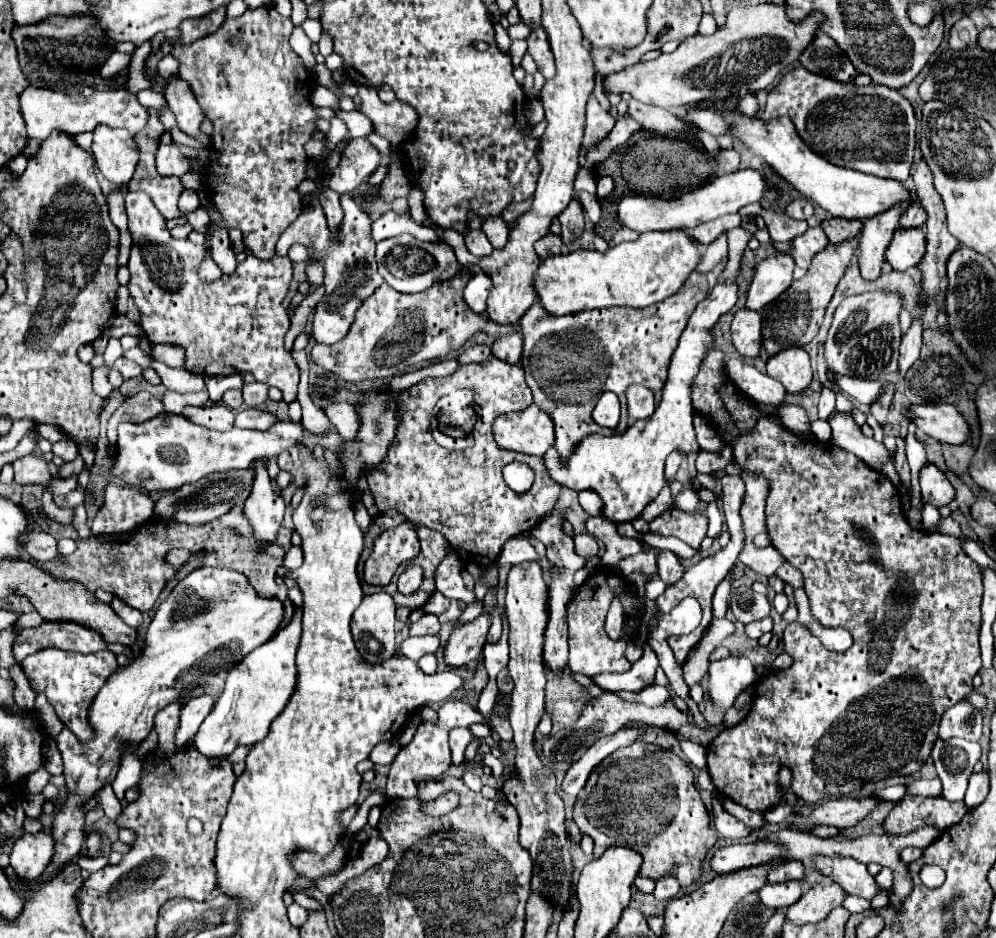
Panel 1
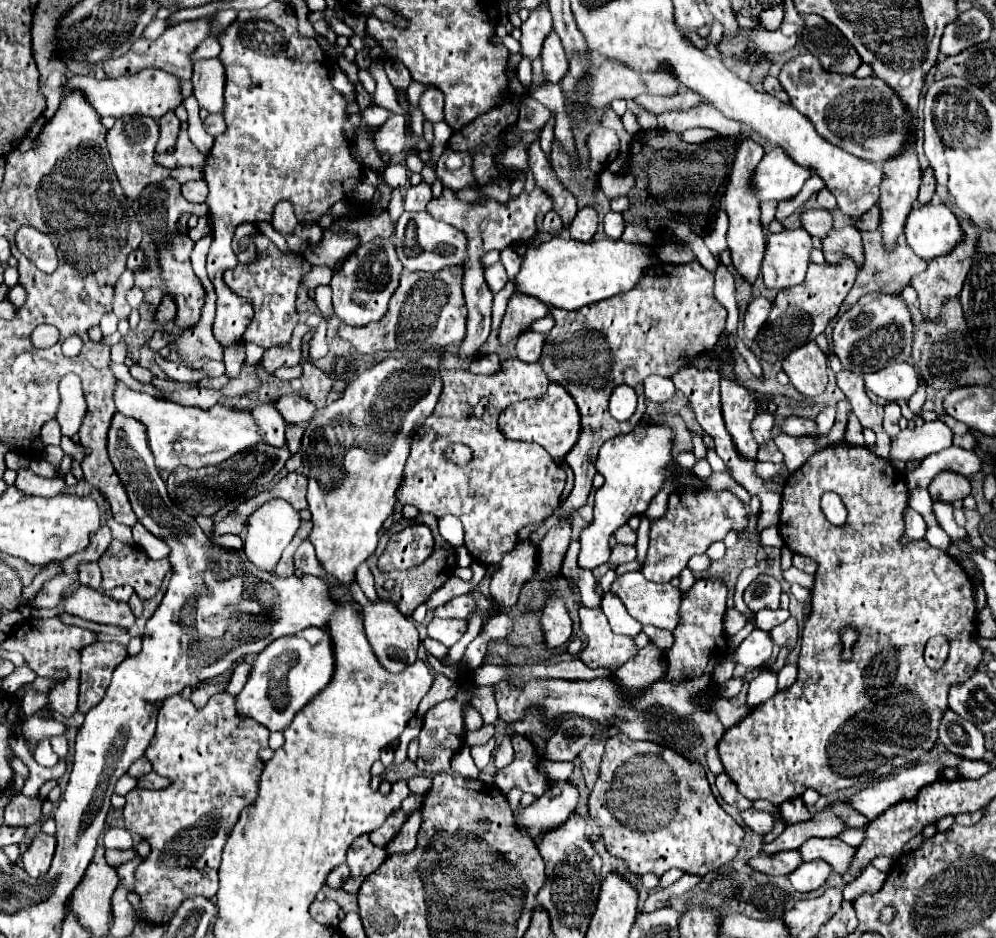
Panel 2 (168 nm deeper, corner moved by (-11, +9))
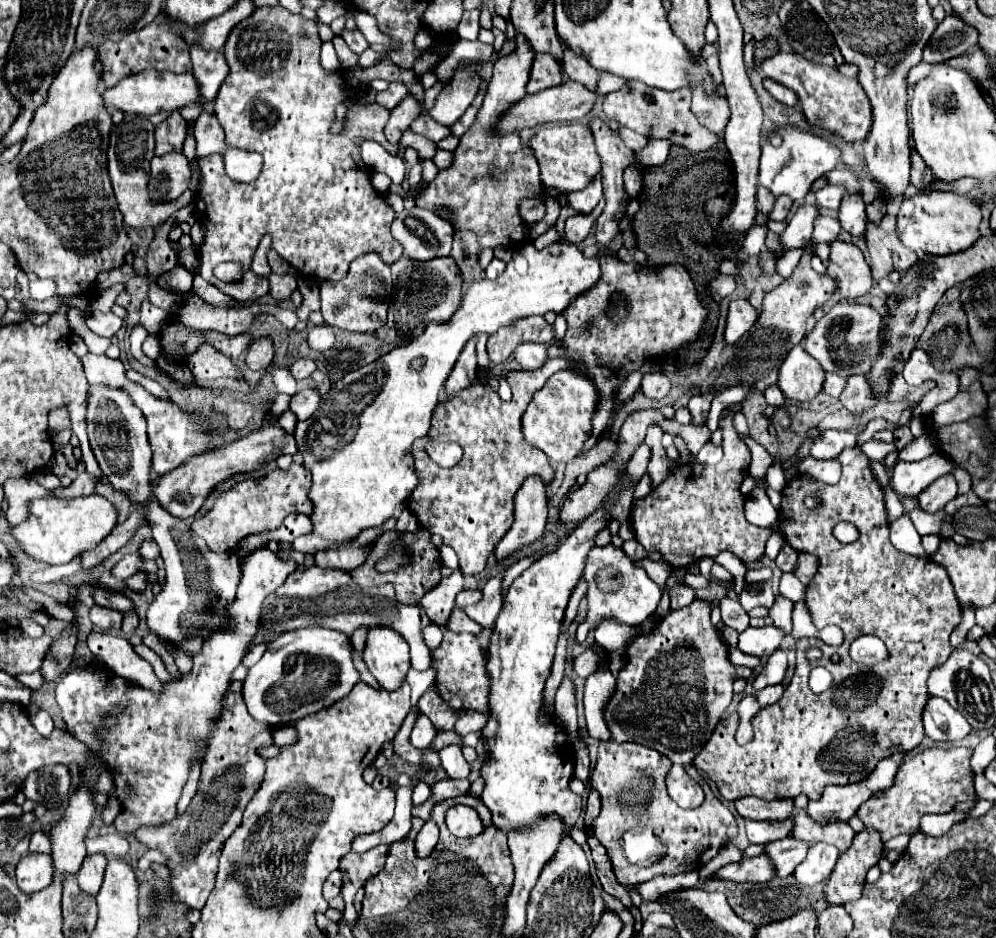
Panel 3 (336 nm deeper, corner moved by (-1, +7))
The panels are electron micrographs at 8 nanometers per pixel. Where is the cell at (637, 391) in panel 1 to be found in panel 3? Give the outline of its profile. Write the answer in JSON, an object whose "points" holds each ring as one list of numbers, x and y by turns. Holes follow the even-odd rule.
{"points":[[655,372,655,374,647,374,641,382,641,390,647,398,655,398,655,400,661,400,669,394,671,390,671,380,667,374,661,374,661,372]]}

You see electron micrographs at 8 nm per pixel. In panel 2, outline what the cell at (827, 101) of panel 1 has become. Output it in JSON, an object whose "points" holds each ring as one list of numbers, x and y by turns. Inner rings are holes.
{"points":[[801,54,789,60,777,78,789,94,791,106,803,116,809,116,819,136,857,158,883,164,893,156,903,154,909,136,915,134,913,114,903,100,895,96,893,88,887,86,887,82,877,80,877,76,857,78,853,74,827,72,815,56]]}

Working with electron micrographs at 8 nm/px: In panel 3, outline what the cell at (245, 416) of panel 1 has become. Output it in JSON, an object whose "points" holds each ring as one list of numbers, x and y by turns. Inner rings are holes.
{"points":[[305,388,293,394,289,408,297,414,299,420,307,420,319,408,319,402,321,402,321,396,317,394,317,388]]}

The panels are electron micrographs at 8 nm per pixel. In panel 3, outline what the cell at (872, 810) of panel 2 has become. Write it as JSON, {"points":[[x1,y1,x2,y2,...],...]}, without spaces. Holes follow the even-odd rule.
{"points":[[927,748,917,754,909,754,903,766,897,772,895,784,889,790,873,794,857,812,867,828,873,828,881,834,881,840,887,842,899,834,915,834,919,822,925,814,945,814,951,812,959,802,975,800,975,772,969,764,973,748]]}

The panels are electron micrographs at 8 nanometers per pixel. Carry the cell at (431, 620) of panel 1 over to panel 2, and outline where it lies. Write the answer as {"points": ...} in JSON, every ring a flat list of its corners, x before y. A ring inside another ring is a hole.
{"points":[[465,594,465,596,449,600,447,604,435,608,433,612,435,612,437,618,459,618,459,620,465,620,473,608,475,608,475,598,471,594]]}

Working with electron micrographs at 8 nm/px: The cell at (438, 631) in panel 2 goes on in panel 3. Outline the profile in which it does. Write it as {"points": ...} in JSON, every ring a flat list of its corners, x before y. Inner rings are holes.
{"points":[[453,610,449,624,447,624,453,632,471,632,471,634,479,634,481,626,477,626,477,622,473,622,463,610]]}

